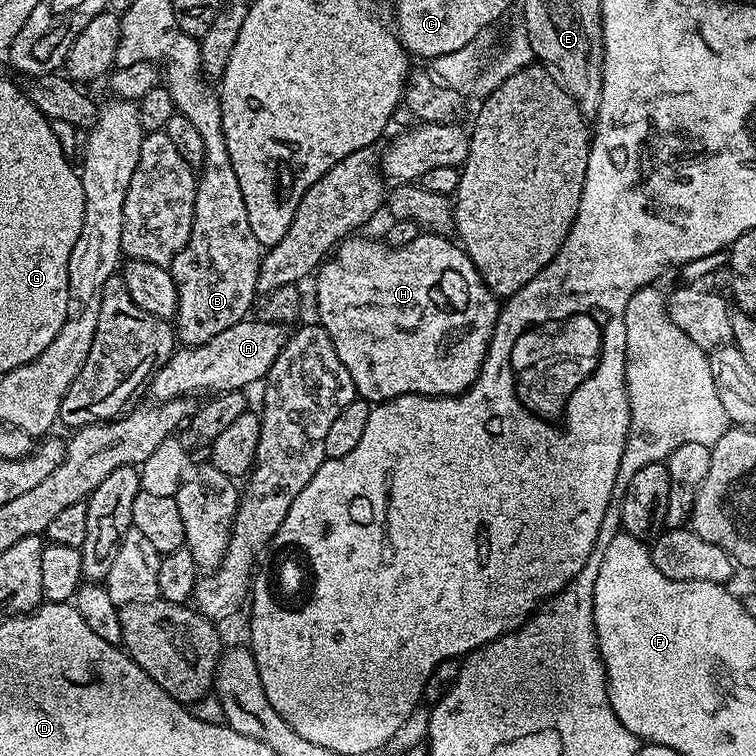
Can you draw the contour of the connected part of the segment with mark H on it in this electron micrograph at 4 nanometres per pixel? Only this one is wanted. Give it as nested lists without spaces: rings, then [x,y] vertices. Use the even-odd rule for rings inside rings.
[[[352,234],[340,241],[334,251],[320,265],[315,273],[316,280],[316,312],[321,328],[330,334],[330,342],[334,342],[334,350],[338,350],[338,358],[342,358],[342,366],[350,370],[350,378],[356,387],[359,399],[381,404],[383,400],[393,400],[396,396],[459,396],[478,378],[480,368],[488,356],[488,343],[492,340],[496,320],[500,316],[501,305],[498,297],[488,289],[486,282],[480,277],[480,271],[468,257],[459,243],[451,244],[444,234],[421,234],[401,248],[382,246],[379,239],[367,240],[364,234]]]

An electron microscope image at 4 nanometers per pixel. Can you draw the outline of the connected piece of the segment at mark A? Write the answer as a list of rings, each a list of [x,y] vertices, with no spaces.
[[[245,318],[239,320],[234,326],[230,326],[230,330],[222,330],[222,334],[214,334],[214,338],[210,338],[210,342],[199,344],[193,348],[184,346],[172,353],[167,362],[156,369],[150,380],[150,388],[152,384],[152,400],[163,402],[166,400],[175,400],[183,397],[185,394],[196,394],[199,388],[205,388],[208,394],[218,392],[238,392],[241,390],[251,389],[251,384],[259,385],[261,381],[267,377],[270,366],[274,366],[276,356],[284,348],[286,339],[286,330],[284,324],[273,324],[271,320],[263,318]]]

